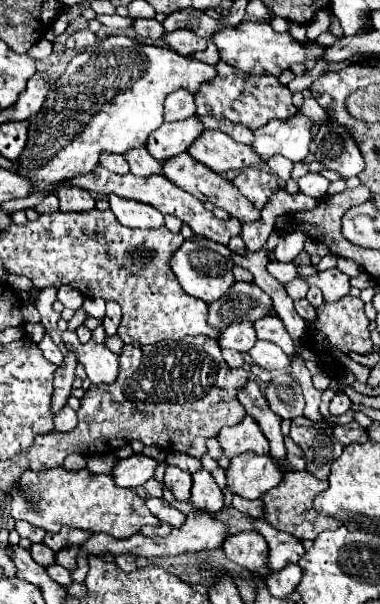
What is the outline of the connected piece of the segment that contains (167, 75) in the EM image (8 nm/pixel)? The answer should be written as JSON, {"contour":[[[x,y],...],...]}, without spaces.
{"contour":[[[108,36],[92,50],[80,52],[76,58],[72,58],[66,72],[52,84],[40,114],[30,120],[28,142],[18,158],[18,174],[26,176],[32,182],[34,190],[54,192],[60,182],[76,174],[90,172],[94,166],[98,166],[98,158],[102,152],[124,154],[132,148],[144,146],[148,134],[152,134],[164,122],[164,98],[178,88],[198,92],[200,84],[212,80],[214,76],[214,66],[208,66],[194,58],[184,58],[170,48],[146,46],[128,36]]]}

